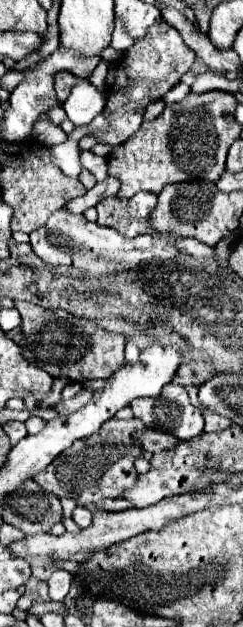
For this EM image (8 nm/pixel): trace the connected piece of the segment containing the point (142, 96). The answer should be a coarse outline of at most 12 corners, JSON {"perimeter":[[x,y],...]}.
{"perimeter":[[165,22],[127,48],[107,90],[107,130],[119,146],[145,108],[193,66],[195,52]]}

